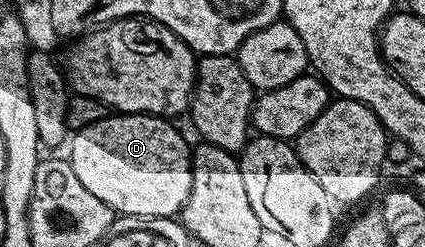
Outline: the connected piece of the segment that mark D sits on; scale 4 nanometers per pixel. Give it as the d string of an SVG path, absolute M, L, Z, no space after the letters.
M119 113L78 130L69 141L69 160L77 179L116 214L175 217L189 199L193 149L167 121L150 113Z

